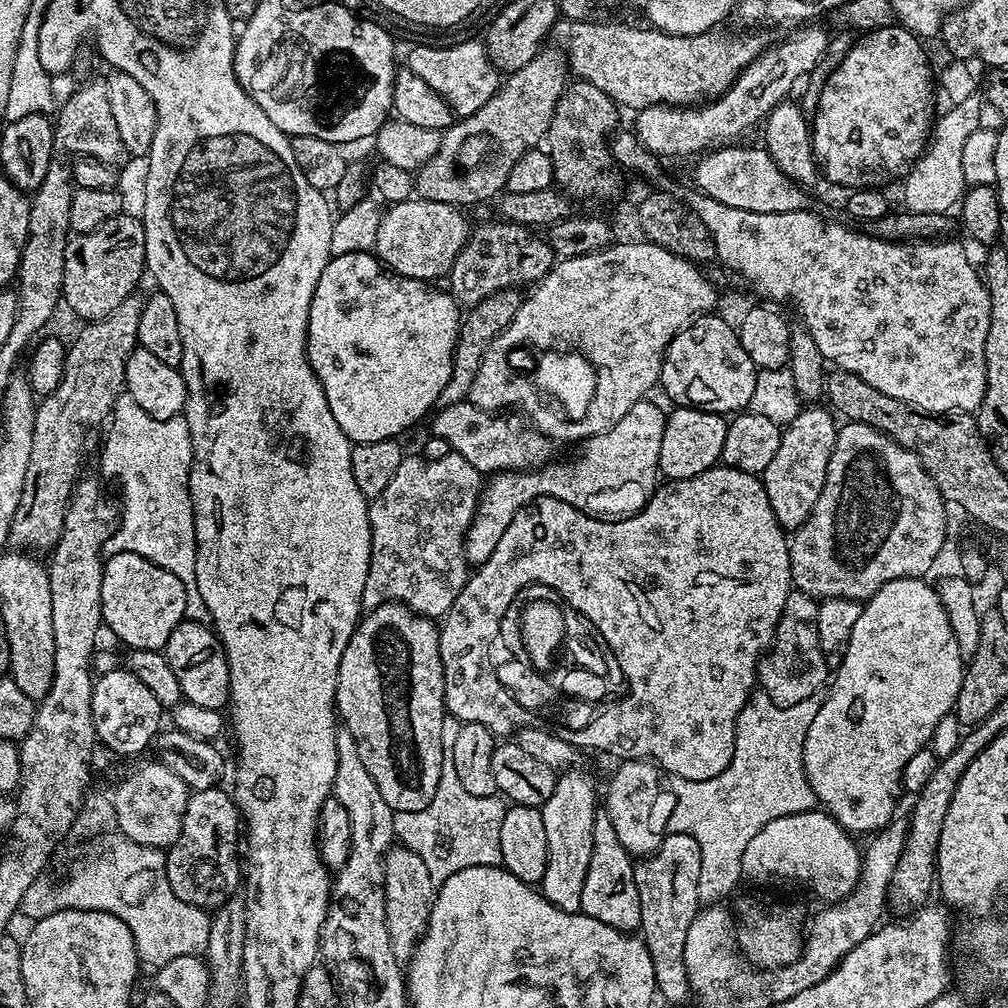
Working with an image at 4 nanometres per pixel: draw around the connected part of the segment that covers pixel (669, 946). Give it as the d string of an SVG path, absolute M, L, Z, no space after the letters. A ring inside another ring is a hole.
M668 832L660 841L660 849L653 856L637 859L634 864L634 882L638 886L640 903L639 935L646 950L650 950L650 962L654 962L656 991L672 1004L689 999L690 989L684 951L686 930L694 922L702 907L698 894L700 877L700 847L690 834Z

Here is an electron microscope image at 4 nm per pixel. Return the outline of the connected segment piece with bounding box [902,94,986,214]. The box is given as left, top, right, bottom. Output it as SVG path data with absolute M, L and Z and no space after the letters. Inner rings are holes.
M977 94L957 104L949 103L944 113L935 117L928 147L914 162L910 171L902 177L905 186L903 207L910 212L934 214L951 213L964 199L966 185L962 174L962 150L970 139L970 134L982 126L980 111L985 111L986 101Z

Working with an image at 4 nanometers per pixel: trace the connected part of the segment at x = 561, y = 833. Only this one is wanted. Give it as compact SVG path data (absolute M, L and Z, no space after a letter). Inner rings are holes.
M568 770L557 775L554 794L539 807L546 825L546 854L548 865L542 881L542 894L558 910L580 911L582 886L586 870L590 870L590 854L594 850L594 818L598 811L598 792L584 772Z

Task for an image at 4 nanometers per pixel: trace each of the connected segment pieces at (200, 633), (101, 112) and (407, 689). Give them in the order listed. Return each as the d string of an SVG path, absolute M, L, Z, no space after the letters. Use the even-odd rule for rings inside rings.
M186 618L174 634L170 634L168 645L162 651L168 657L170 670L174 670L174 678L178 678L178 686L187 703L206 710L223 709L228 704L230 670L226 654L215 631L207 623L199 624Z
M107 79L92 80L84 84L60 108L60 117L55 117L54 131L59 147L64 147L73 157L89 155L104 164L119 166L129 159L126 146L122 146L122 137L118 134L118 122L110 110L110 94Z
M393 602L371 609L357 624L342 654L336 711L343 727L354 734L358 755L392 811L426 810L430 798L434 798L434 790L438 790L438 778L442 774L442 728L446 705L439 627L429 617L418 615L405 604Z

